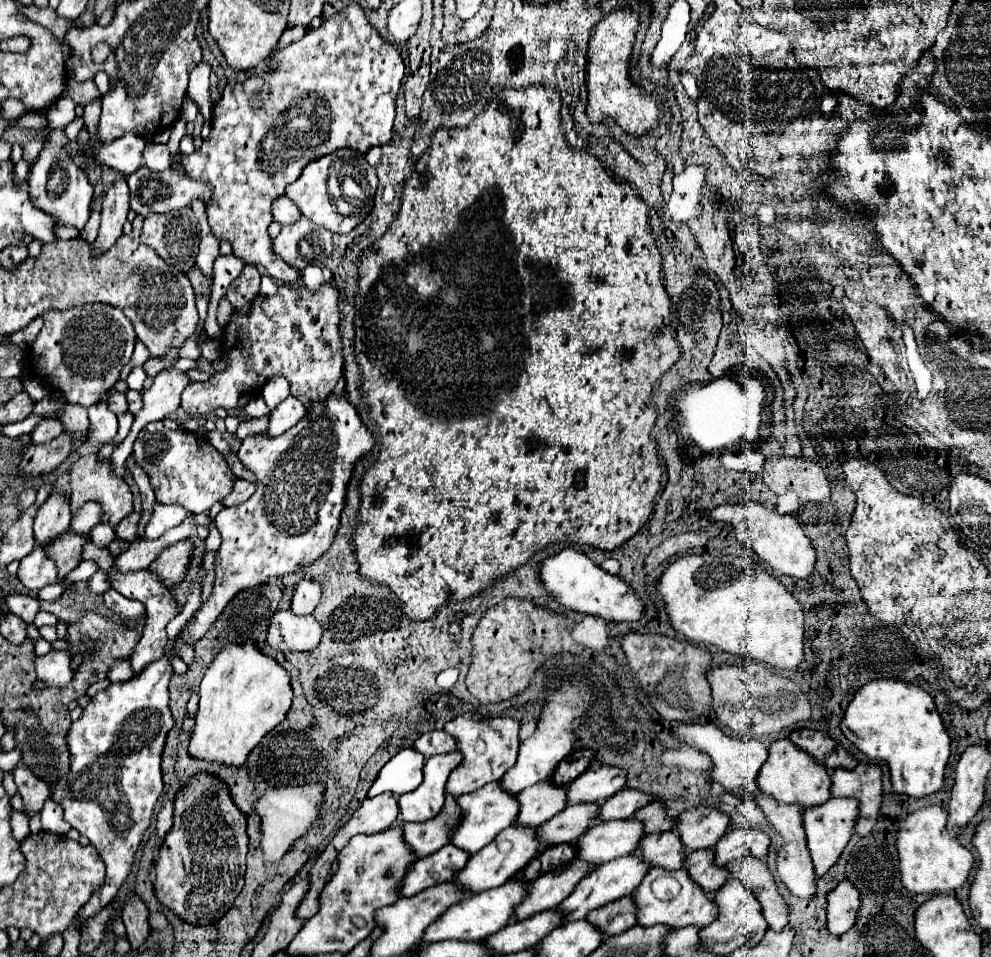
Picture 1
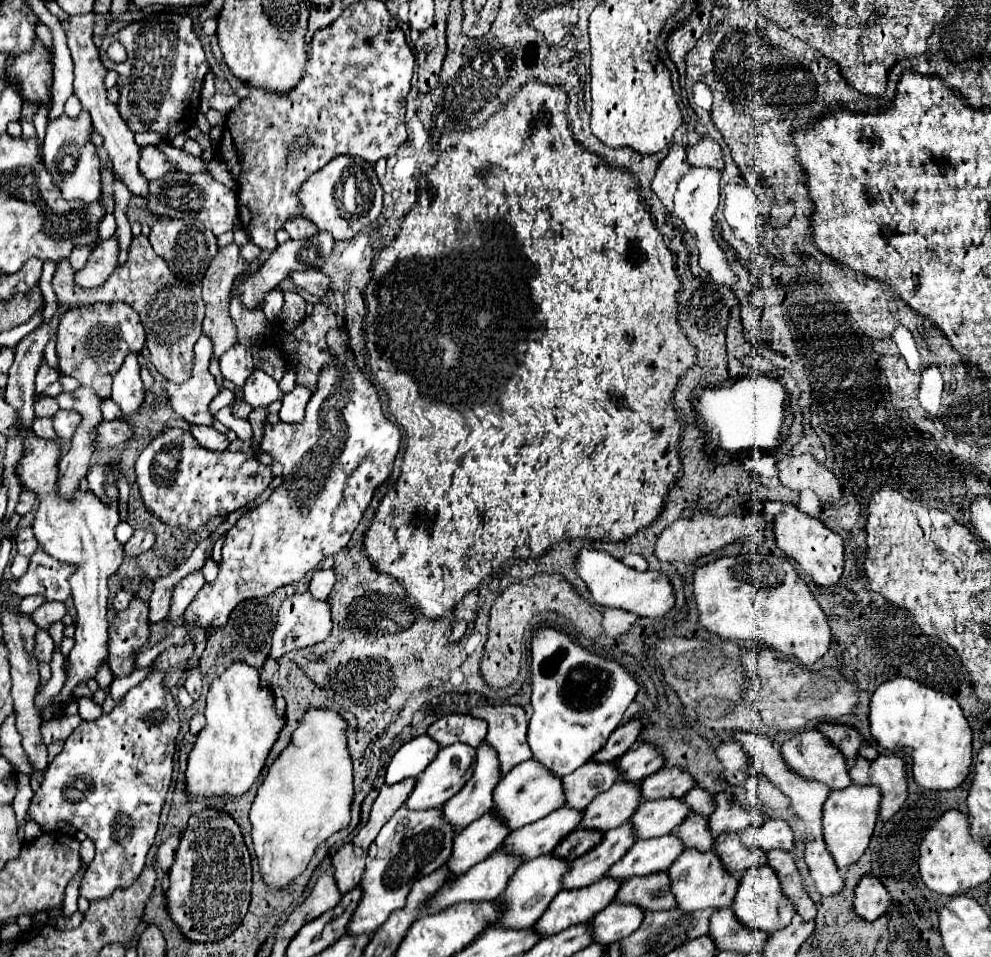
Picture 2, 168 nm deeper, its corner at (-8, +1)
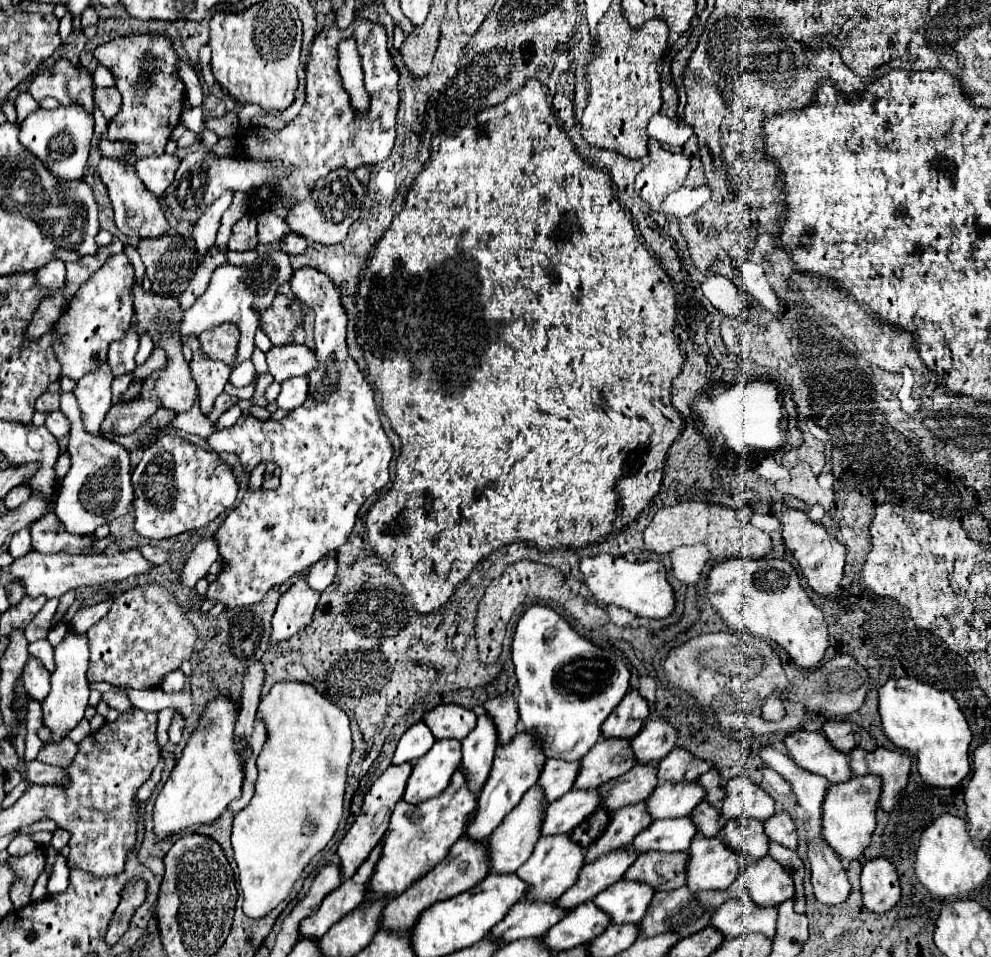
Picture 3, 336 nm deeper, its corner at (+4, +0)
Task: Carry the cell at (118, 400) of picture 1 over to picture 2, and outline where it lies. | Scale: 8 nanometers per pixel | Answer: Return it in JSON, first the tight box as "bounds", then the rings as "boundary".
{"bounds":[53,411,81,441],"boundary":[[[57,411],[53,415],[53,425],[55,425],[57,437],[63,441],[69,441],[73,437],[79,423],[81,423],[81,415],[75,411]]]}

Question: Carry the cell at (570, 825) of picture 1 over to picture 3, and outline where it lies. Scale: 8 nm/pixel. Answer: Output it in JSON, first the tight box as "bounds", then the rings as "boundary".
{"bounds":[599,764,657,814],"boundary":[[[635,764],[629,772],[625,772],[619,778],[613,778],[605,782],[599,788],[601,796],[601,808],[605,808],[609,814],[637,802],[645,802],[647,796],[657,786],[653,764]]]}

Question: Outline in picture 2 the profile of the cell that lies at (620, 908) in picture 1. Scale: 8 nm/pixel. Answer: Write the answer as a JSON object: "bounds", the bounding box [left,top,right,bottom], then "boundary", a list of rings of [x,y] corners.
{"bounds":[615,871,675,911],"boundary":[[[667,871],[623,883],[615,899],[621,903],[633,903],[645,911],[663,911],[675,907],[675,897],[671,895]]]}

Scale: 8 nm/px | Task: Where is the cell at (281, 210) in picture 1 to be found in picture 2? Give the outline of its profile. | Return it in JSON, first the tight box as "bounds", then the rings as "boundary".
{"bounds":[285,217,319,239],"boundary":[[[303,217],[287,221],[285,231],[291,235],[291,239],[307,239],[307,237],[319,233],[319,229],[315,227],[315,223],[311,223],[309,219],[303,219]]]}

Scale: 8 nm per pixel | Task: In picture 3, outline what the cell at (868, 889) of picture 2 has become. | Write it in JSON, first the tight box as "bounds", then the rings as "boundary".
{"bounds":[861,858,899,912],"boundary":[[[875,858],[863,866],[861,898],[863,908],[869,912],[887,912],[899,902],[899,882],[887,860]]]}

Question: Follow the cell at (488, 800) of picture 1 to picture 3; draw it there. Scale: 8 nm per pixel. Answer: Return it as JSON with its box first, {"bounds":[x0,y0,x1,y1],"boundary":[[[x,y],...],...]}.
{"bounds":[537,760,579,804],"boundary":[[[545,760],[537,786],[543,790],[543,798],[547,804],[561,798],[565,792],[573,788],[573,780],[579,772],[579,764],[563,764],[563,760]]]}

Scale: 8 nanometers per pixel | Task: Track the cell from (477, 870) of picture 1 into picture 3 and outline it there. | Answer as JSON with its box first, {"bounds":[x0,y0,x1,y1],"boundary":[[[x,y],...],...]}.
{"bounds":[541,790,599,836],"boundary":[[[569,790],[555,804],[549,804],[543,814],[541,836],[569,834],[577,824],[599,808],[597,790]]]}

